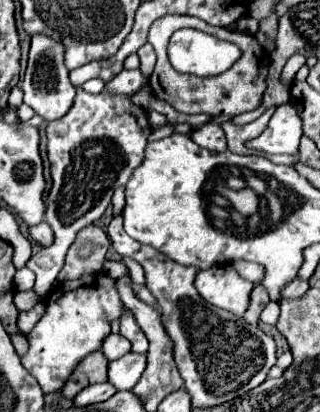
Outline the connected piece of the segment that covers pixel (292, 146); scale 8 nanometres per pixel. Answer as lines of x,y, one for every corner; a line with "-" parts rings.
291,103
279,105
267,125
267,129
257,137
245,143
247,149
263,153
287,153
295,155
299,151
299,139
303,137
301,119

